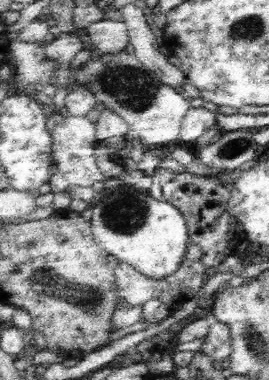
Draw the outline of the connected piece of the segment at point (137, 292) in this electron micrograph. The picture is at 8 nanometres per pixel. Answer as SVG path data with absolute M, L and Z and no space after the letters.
M187 257L182 258L180 266L164 276L164 278L150 278L144 276L144 273L136 270L128 263L118 263L115 268L115 284L117 284L117 296L122 298L122 303L127 306L136 306L145 302L159 299L163 302L166 310L175 311L181 308L181 304L190 300L197 294L204 278L205 268L200 260L190 260Z

